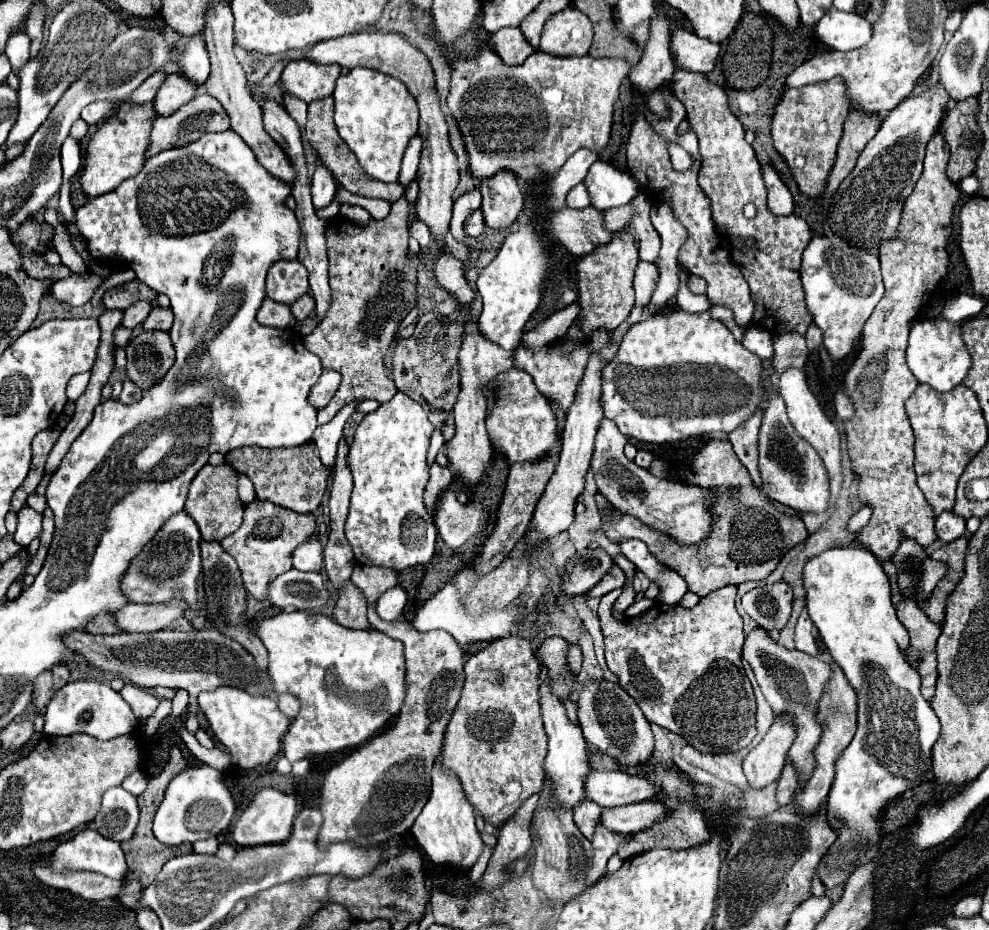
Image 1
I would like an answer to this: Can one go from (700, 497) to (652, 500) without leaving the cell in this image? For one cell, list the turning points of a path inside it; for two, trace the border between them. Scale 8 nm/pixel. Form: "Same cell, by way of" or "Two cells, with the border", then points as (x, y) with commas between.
Same cell, by way of (675, 500)

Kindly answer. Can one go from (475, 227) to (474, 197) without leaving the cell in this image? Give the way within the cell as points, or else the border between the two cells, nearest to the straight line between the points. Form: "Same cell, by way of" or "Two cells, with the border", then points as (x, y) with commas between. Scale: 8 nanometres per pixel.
Two cells, with the border (469, 238), (464, 229), (465, 220), (475, 210), (480, 209)

